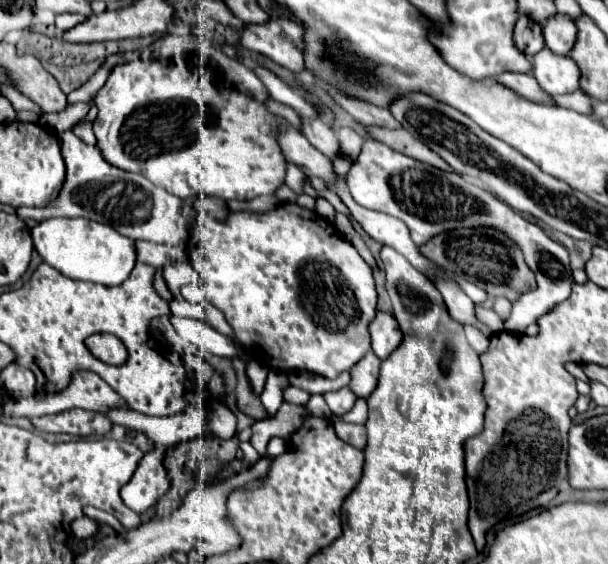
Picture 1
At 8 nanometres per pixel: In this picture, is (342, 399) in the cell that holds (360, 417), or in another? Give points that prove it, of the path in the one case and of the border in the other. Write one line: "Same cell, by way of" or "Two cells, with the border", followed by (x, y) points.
Two cells, with the border (333, 413), (337, 415), (344, 415), (346, 412), (349, 412), (354, 407), (357, 398)

